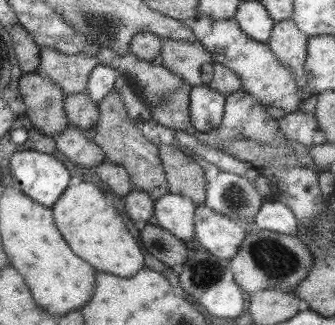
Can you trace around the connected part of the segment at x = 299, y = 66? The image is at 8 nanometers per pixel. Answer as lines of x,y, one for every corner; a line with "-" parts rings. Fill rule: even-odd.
288,18
275,22
267,45
280,65
286,67
296,81
298,102
300,103
297,111
313,114
317,97
316,94
312,94
307,85
307,73
304,69
307,52
306,35
298,30
291,18

